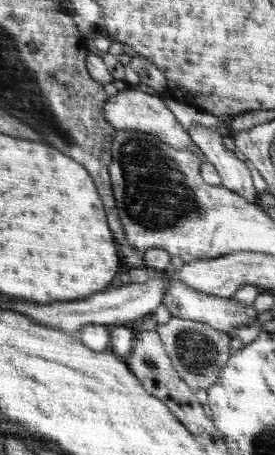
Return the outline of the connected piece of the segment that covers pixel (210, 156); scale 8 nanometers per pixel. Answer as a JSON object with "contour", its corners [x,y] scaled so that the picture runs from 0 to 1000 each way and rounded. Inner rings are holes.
{"contour":[[[695,275],[684,286],[731,336],[778,363],[804,407],[891,442],[938,446],[942,426],[924,413],[909,376],[851,334],[815,321],[804,288],[731,275]]]}

